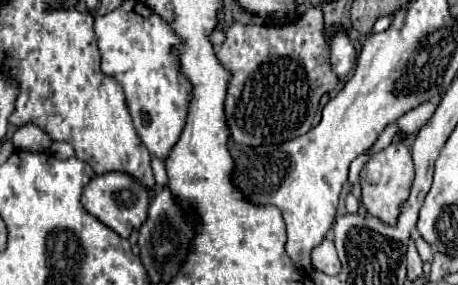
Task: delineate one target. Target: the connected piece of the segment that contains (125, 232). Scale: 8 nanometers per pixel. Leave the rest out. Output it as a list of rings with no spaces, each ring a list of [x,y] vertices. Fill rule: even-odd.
[[[106,172],[106,174],[94,176],[86,184],[86,188],[82,192],[82,205],[102,224],[112,228],[122,238],[128,238],[134,230],[140,230],[140,226],[148,220],[150,190],[146,186],[142,186],[128,172]]]

